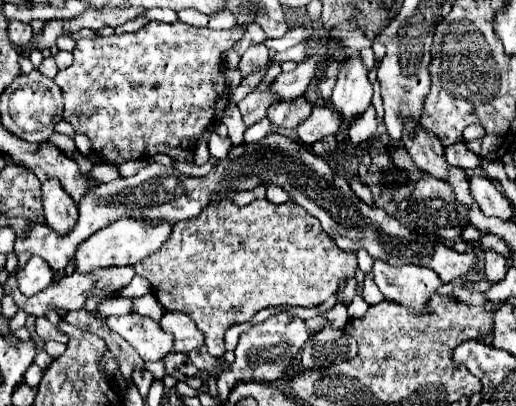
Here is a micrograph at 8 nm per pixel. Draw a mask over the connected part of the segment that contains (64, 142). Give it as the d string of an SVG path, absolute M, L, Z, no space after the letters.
M53 134L51 138L49 138L53 144L57 144L65 154L73 153L74 156L77 156L77 161L79 167L83 170L83 162L87 160L76 148L75 142L73 142L73 138L69 138L69 136L65 136L65 134Z

